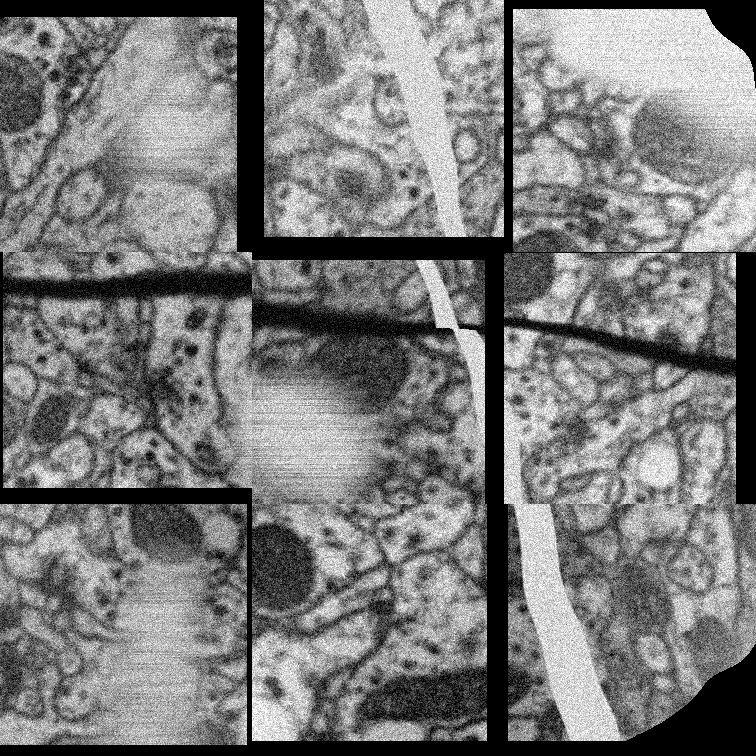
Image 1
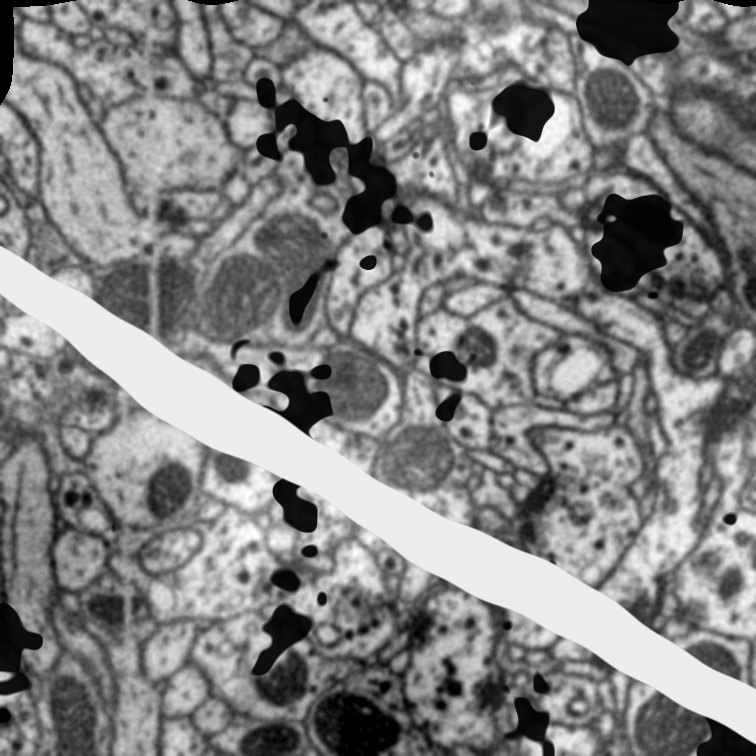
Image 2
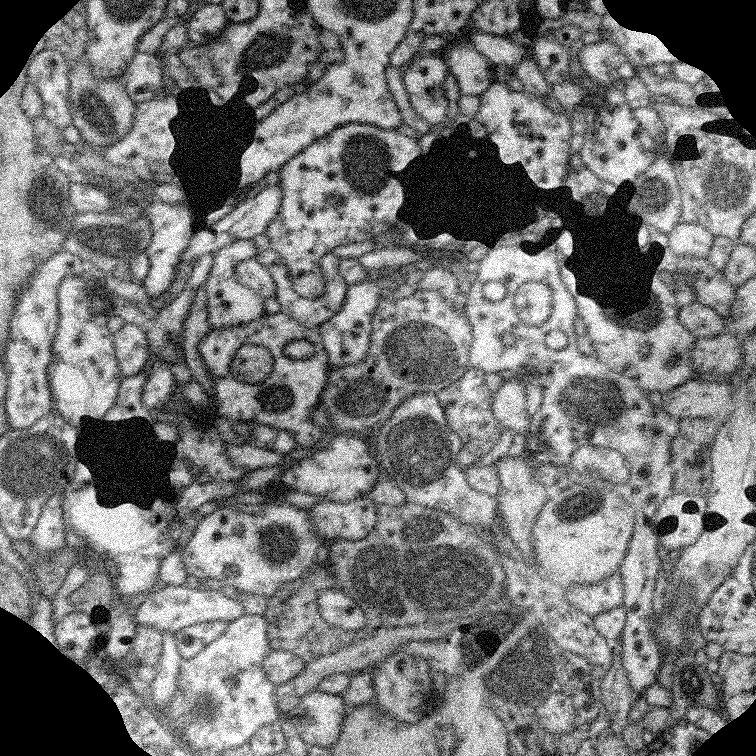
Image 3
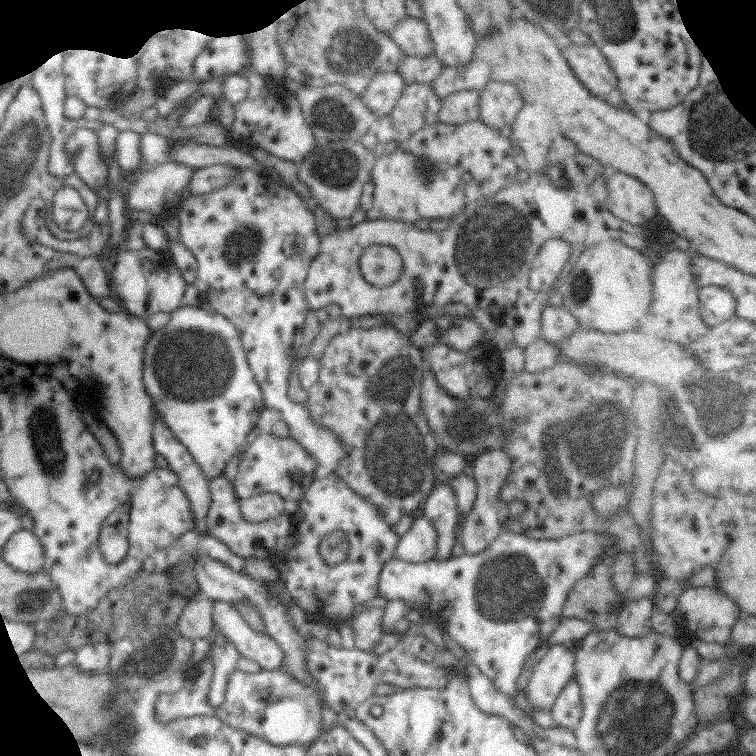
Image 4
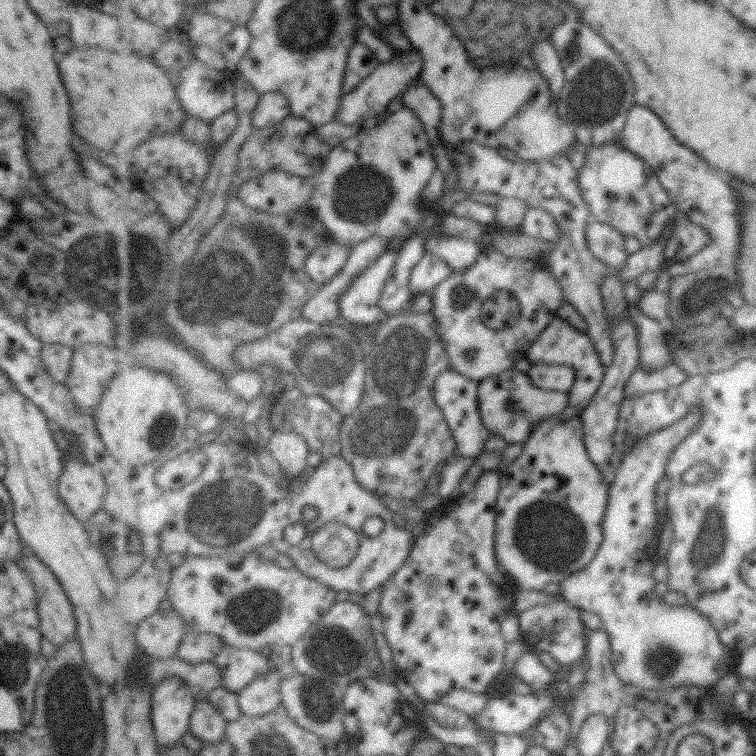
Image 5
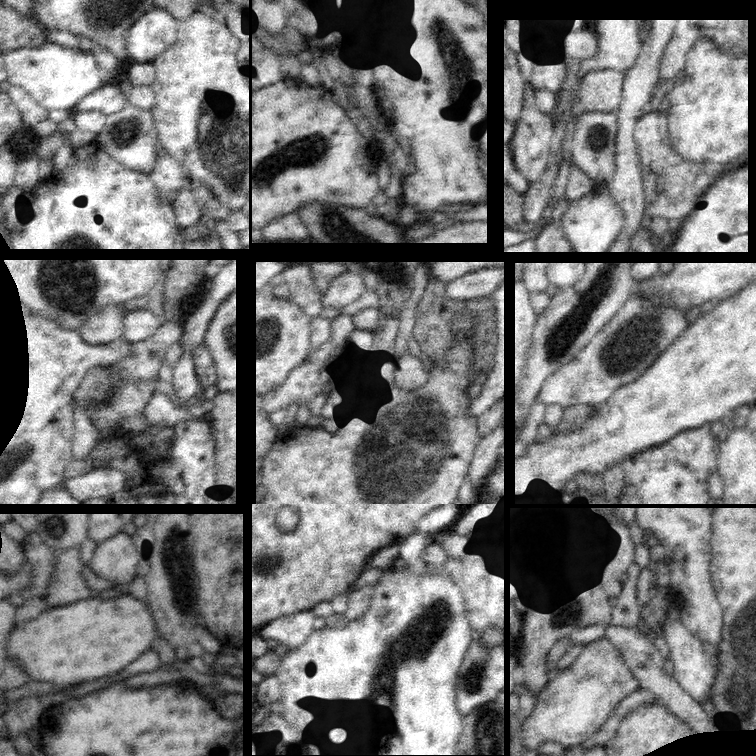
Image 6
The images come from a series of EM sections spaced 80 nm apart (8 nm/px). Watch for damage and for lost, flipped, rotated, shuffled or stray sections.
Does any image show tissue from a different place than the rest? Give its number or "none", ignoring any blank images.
6

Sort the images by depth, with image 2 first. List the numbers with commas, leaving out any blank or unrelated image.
2, 3, 5, 4, 1

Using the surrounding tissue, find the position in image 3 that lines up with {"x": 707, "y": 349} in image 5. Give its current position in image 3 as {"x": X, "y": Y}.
{"x": 126, "y": 195}

